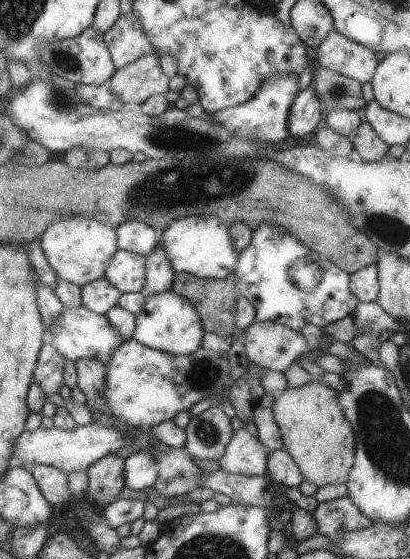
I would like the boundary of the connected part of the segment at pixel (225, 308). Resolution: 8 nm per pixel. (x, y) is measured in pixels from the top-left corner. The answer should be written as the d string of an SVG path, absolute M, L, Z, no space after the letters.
M175 273L171 290L192 303L194 309L198 311L198 315L200 315L200 321L205 333L210 332L224 335L224 337L233 337L235 335L234 318L239 291L237 290L237 279L234 274L224 277L224 279L200 279L194 277L194 275Z

